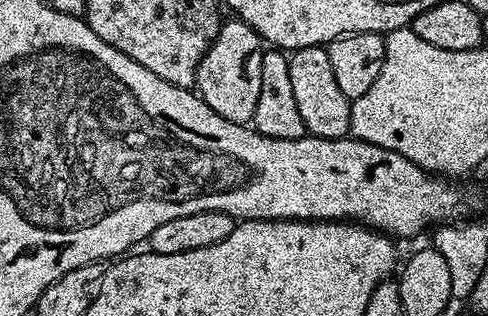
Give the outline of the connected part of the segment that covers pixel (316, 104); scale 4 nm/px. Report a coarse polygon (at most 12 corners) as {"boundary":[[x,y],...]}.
{"boundary":[[324,46],[291,51],[298,116],[314,138],[347,138],[349,98]]}

